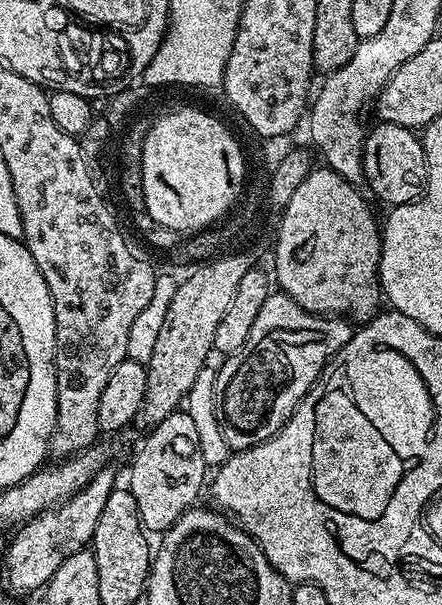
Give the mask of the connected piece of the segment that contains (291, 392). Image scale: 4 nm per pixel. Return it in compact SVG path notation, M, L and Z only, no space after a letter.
M280 290L270 294L259 310L259 318L255 318L255 326L251 326L247 342L219 368L219 415L223 438L227 438L230 449L250 448L274 436L291 418L291 414L297 409L297 403L317 383L330 356L347 346L347 342L351 342L354 331L354 325L348 319L340 316L317 316L300 308Z

